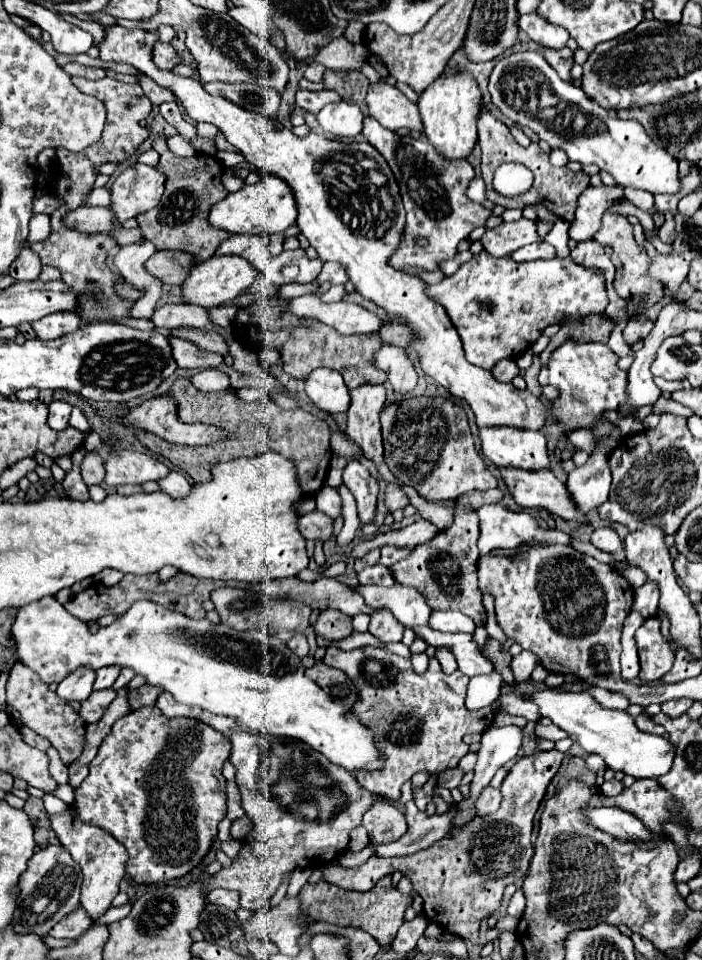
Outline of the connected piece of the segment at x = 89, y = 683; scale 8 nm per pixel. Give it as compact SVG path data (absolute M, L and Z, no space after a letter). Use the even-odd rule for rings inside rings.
M85 668L75 670L63 682L59 682L55 692L65 702L83 702L93 692L93 678L95 678L93 670L85 670Z

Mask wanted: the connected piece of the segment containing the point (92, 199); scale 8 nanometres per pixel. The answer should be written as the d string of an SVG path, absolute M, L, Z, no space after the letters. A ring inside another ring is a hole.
M93 188L91 196L85 200L85 204L87 206L109 206L111 204L109 198L111 198L111 194L107 188Z

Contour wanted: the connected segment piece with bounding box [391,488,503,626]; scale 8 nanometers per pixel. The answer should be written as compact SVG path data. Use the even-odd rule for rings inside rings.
M499 488L490 489L486 492L473 490L457 498L459 506L455 510L455 522L451 528L441 530L433 540L419 544L413 550L413 556L407 560L401 560L391 566L393 576L399 584L409 584L417 588L429 602L433 610L451 610L457 608L469 618L475 620L479 626L485 622L485 608L481 604L481 592L477 588L477 560L479 560L479 550L477 550L477 538L479 538L479 518L475 512L465 512L467 506L475 509L484 504L499 503L503 498L503 492Z

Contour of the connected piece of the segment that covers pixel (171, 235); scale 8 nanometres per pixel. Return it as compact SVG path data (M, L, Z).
M155 136L153 148L161 154L159 164L155 166L161 174L165 174L165 192L153 210L139 214L139 228L143 232L143 238L153 242L159 250L185 250L199 260L205 260L213 256L215 248L227 240L231 234L209 226L209 210L213 204L223 200L229 192L221 184L223 176L223 164L209 154L193 154L187 158L177 158L169 146L165 136Z

